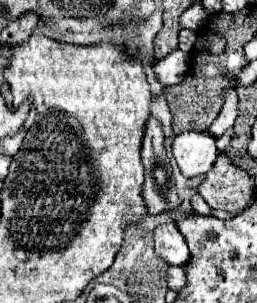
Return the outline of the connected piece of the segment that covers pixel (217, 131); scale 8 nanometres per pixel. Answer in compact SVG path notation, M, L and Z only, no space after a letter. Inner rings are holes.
M230 87L226 91L226 99L224 99L224 105L222 105L222 111L220 115L216 117L216 121L208 127L208 133L214 137L214 139L220 139L236 121L236 105L238 105L238 95L236 95L236 89Z

